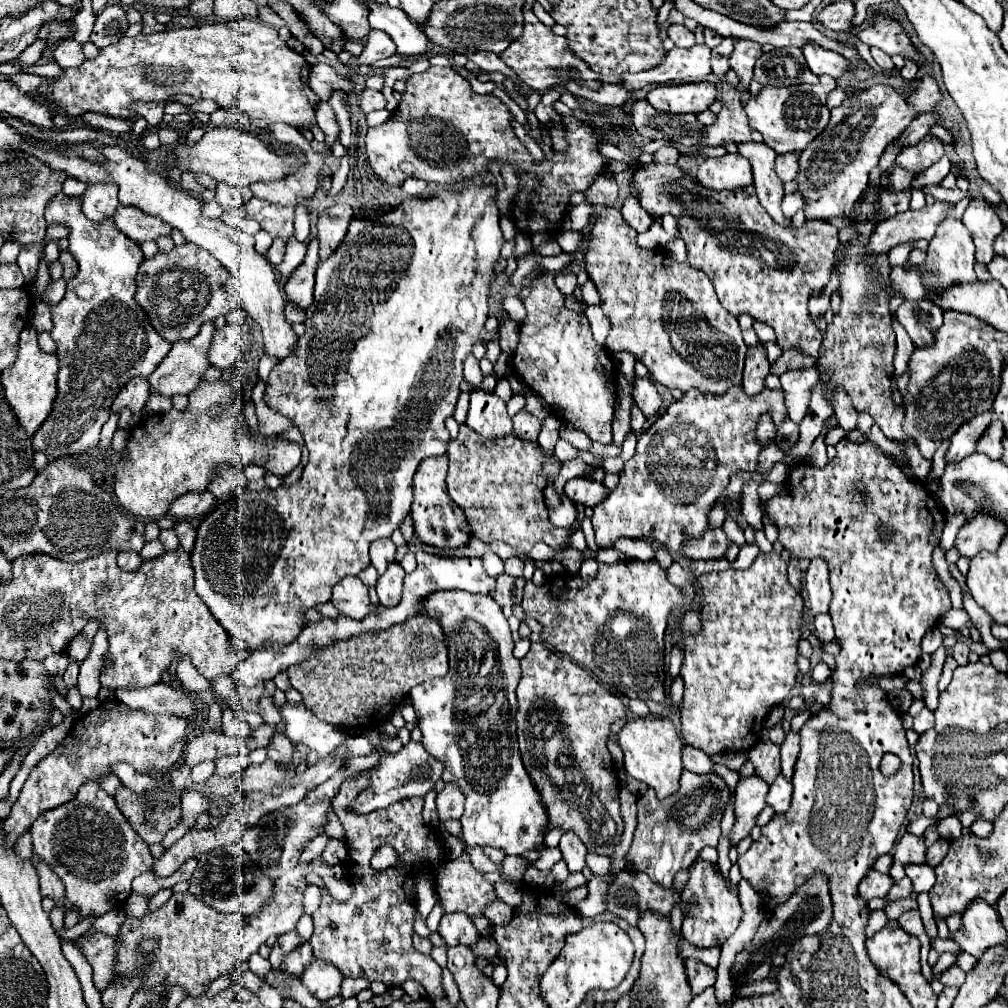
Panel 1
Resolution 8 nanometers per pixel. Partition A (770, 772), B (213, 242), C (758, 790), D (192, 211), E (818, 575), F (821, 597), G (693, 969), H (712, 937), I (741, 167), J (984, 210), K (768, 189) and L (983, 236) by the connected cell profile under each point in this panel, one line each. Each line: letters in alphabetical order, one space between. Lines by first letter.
A
B D
C
E F
G
H
I
J L
K

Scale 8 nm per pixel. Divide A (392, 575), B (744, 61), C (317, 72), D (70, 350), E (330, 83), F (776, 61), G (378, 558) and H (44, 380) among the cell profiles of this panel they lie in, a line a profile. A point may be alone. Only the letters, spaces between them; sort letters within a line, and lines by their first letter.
A
B
C E
D
F
G
H

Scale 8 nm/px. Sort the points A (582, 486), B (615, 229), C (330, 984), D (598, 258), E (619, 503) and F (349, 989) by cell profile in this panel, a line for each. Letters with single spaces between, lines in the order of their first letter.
A
B D
C
E
F

